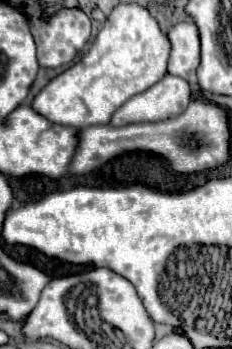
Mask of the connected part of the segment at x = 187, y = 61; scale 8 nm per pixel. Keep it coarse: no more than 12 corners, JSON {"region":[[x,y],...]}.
{"region":[[195,22],[167,30],[171,40],[169,74],[197,82],[199,30]]}

